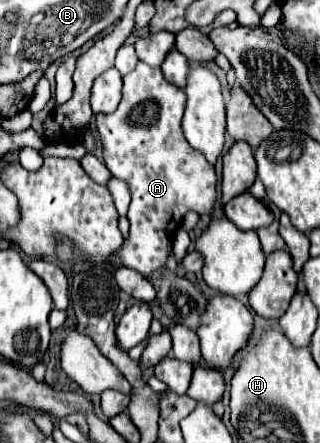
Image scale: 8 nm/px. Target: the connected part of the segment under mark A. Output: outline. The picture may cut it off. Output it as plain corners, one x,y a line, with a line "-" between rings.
138,63
134,71
124,75
124,87
122,87
122,101
114,113
100,113
96,115
98,133
104,147
104,163
108,171
124,179
132,193
132,203
128,209
128,221
130,221
130,233
124,239
122,247
114,253
112,265
114,267
132,267
144,277
152,277
154,273
160,273
160,269
166,265
172,237
178,231
182,217
188,211
196,211
200,215
210,213
216,203
216,173
214,167
206,161
206,157
192,149
190,143
184,139
180,121
186,105
186,95
180,87
168,83
158,67
150,67
146,63

